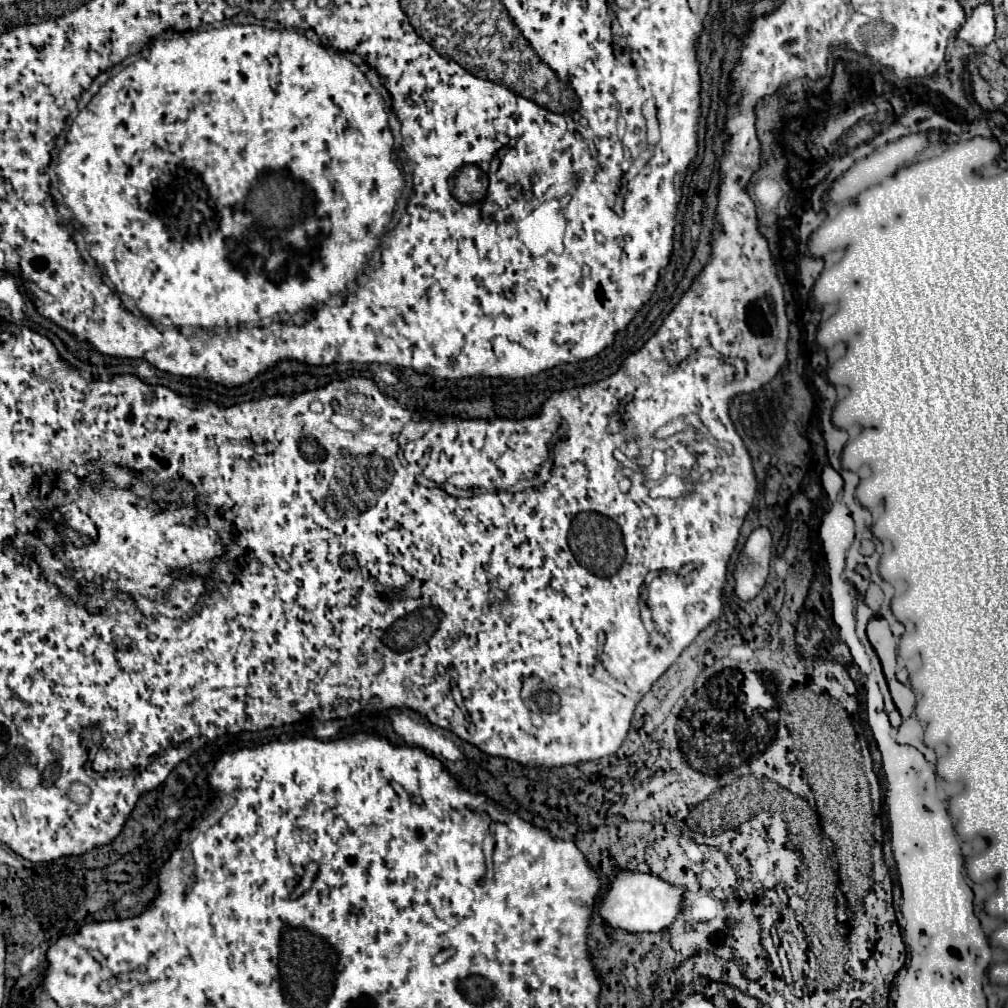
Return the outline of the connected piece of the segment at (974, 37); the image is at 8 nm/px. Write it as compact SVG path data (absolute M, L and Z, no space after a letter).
M991 2L977 6L957 32L957 40L973 48L985 48L987 44L991 44L993 36L995 36L995 12Z

